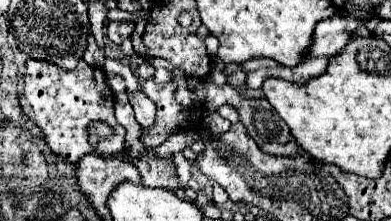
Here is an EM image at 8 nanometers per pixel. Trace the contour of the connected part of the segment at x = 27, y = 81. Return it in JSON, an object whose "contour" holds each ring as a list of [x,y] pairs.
{"contour":[[[29,59],[25,65],[23,91],[19,93],[19,103],[23,111],[43,129],[49,149],[55,155],[63,157],[67,163],[77,163],[81,157],[93,151],[87,137],[87,129],[95,121],[103,121],[113,129],[113,137],[109,137],[109,140],[101,139],[97,143],[99,151],[101,153],[123,151],[125,129],[115,119],[113,113],[115,97],[99,67],[91,67],[85,61],[79,61],[79,65],[73,71],[63,71],[53,63]]]}

